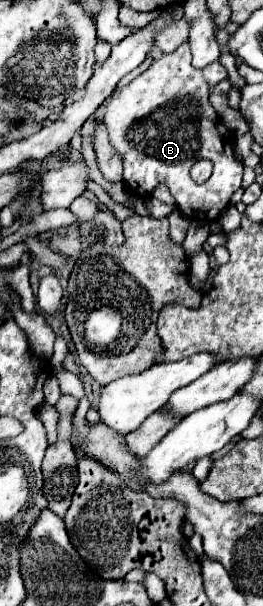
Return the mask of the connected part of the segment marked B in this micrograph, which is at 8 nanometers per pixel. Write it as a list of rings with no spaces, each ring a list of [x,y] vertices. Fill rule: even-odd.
[[[182,43],[174,53],[152,61],[152,65],[126,87],[114,91],[106,101],[104,115],[92,115],[82,125],[80,135],[94,143],[94,131],[98,123],[102,123],[108,131],[110,145],[122,159],[124,183],[134,195],[146,199],[164,183],[188,219],[216,221],[242,183],[242,163],[234,155],[234,133],[224,127],[220,115],[208,101],[210,87],[226,77],[228,73],[220,63],[204,69],[192,67],[190,47]],[[198,159],[210,159],[214,163],[212,177],[202,185],[190,179],[190,167]]]

